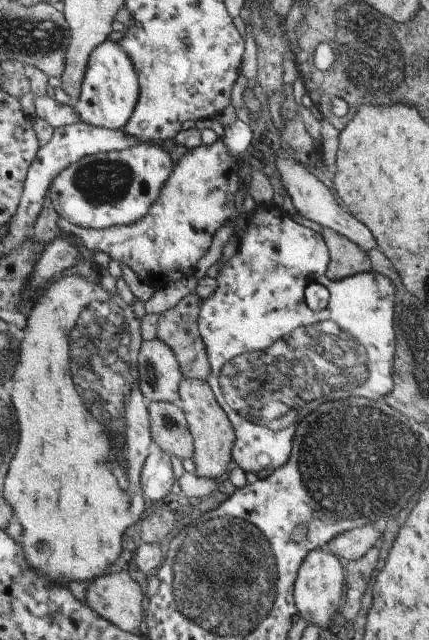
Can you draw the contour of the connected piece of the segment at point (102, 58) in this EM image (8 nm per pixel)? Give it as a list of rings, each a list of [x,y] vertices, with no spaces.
[[[104,41],[92,53],[81,95],[78,102],[73,103],[74,108],[84,123],[114,130],[122,129],[135,113],[141,93],[140,81],[135,62],[132,62],[124,47],[118,41]]]

